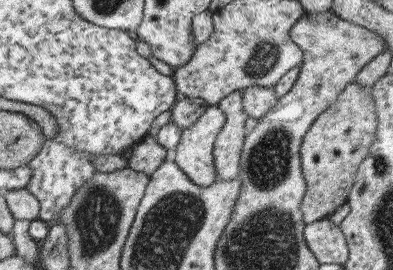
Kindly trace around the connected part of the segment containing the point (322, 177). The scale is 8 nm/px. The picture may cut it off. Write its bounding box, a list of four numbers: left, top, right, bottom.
[300,82,377,224]

